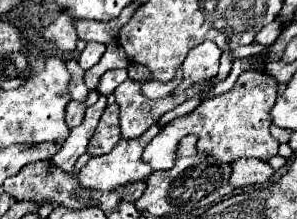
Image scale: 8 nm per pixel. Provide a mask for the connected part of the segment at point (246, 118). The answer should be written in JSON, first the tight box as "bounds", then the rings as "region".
{"bounds":[143,71,279,171],"region":[[[245,71],[239,75],[233,89],[225,95],[205,99],[195,111],[189,115],[173,119],[171,125],[163,127],[153,141],[145,147],[143,159],[153,167],[153,171],[169,169],[175,159],[177,143],[185,135],[197,135],[197,151],[205,151],[205,155],[211,155],[223,163],[231,163],[239,157],[255,157],[269,161],[273,155],[277,155],[279,141],[269,133],[271,125],[271,107],[277,99],[277,83],[271,75],[265,71]]]}

